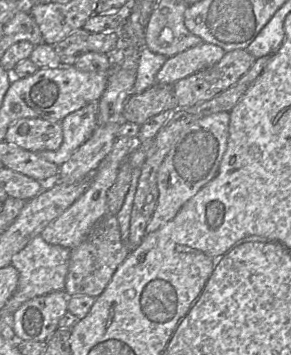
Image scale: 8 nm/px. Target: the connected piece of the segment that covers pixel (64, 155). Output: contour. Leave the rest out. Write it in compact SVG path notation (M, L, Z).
M92 102L68 114L62 121L63 142L58 150L36 152L59 167L67 162L92 135L98 126L98 103Z

